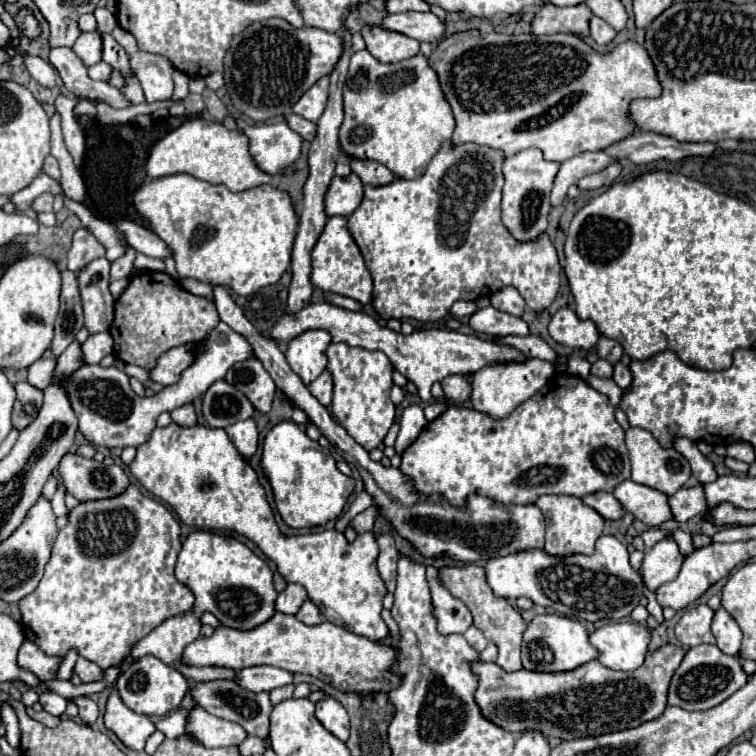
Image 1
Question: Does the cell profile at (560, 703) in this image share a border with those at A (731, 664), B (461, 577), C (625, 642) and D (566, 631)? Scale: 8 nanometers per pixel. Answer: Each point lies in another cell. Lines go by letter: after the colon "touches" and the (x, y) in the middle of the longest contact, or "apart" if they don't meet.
A: touches (672, 676)
B: touches (507, 671)
C: touches (617, 669)
D: touches (559, 672)

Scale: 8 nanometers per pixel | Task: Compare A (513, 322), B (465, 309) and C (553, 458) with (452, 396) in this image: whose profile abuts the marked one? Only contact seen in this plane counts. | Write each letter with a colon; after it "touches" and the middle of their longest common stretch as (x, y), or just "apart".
A: apart
B: apart
C: touches (455, 404)

